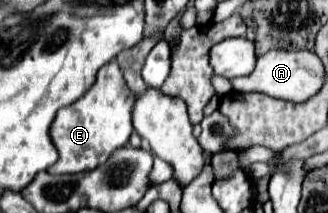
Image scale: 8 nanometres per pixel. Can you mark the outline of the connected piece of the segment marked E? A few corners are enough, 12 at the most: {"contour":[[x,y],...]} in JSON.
{"contour":[[116,60],[58,110],[50,174],[88,172],[128,144],[130,92]]}

